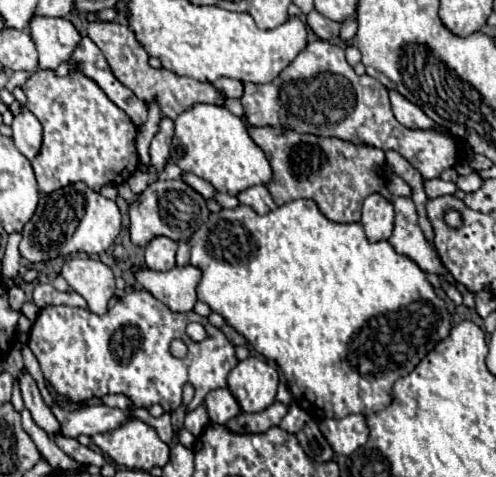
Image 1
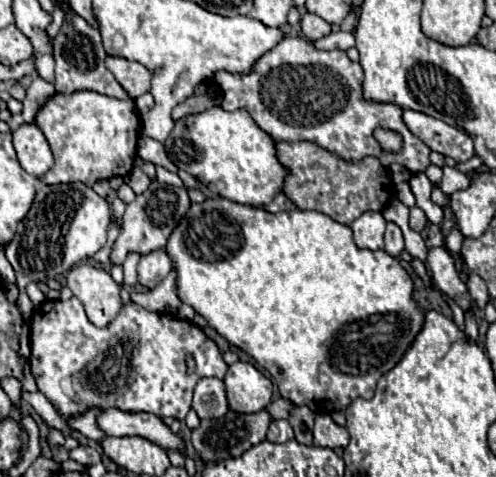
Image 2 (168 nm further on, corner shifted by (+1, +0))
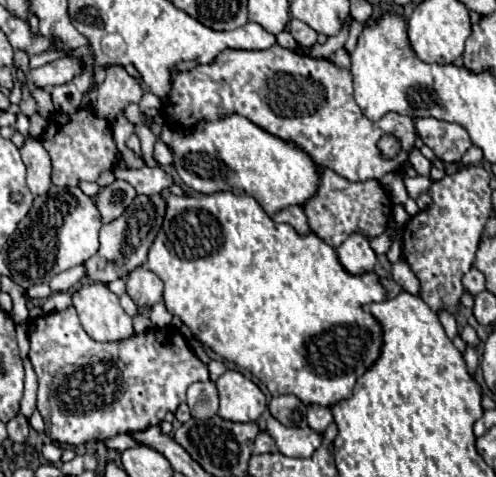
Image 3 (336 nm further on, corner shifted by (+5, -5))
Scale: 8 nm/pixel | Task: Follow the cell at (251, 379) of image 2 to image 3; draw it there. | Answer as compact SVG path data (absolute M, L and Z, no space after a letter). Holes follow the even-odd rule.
M226 370L216 382L220 394L218 414L230 422L256 422L266 410L260 388L236 370Z

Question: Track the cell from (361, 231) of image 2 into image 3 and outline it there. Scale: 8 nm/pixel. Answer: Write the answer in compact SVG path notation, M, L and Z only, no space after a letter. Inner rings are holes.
M352 234L346 242L342 242L342 246L336 248L336 254L342 268L354 276L370 272L376 262L376 254L370 248L368 238L362 234Z

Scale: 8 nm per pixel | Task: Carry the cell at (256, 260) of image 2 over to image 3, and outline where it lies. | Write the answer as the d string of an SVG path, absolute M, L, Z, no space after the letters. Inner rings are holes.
M214 192L214 194L200 194L200 196L168 196L162 230L156 234L156 240L152 242L152 246L148 250L146 268L152 270L156 276L160 276L160 280L164 282L164 304L166 304L168 312L178 316L204 346L208 346L210 350L214 350L222 358L234 362L238 368L250 370L270 390L272 396L294 394L304 404L332 406L338 400L350 398L356 380L380 356L382 328L378 326L378 322L370 314L366 314L362 310L364 304L370 304L376 300L386 300L386 290L382 288L378 276L374 272L366 272L360 276L348 274L340 266L338 256L336 256L332 246L322 242L316 234L298 236L290 224L276 224L252 196L236 196L232 192Z

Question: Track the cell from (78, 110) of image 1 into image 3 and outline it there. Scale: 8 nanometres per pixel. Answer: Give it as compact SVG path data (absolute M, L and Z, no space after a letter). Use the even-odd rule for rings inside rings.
M80 108L72 118L56 114L40 136L40 142L52 158L52 182L56 186L78 186L80 180L96 182L100 172L114 168L118 156L110 124L86 108Z

